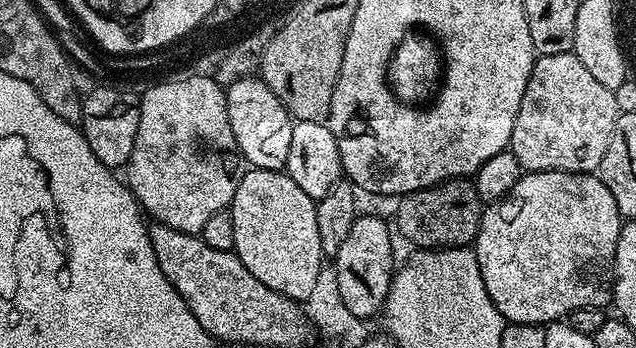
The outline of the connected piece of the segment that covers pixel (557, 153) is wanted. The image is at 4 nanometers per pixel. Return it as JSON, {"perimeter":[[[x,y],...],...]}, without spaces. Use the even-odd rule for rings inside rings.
{"perimeter":[[[575,51],[563,52],[562,54],[550,54],[549,56],[537,56],[535,64],[532,65],[532,73],[530,74],[530,82],[526,82],[526,94],[522,94],[522,102],[518,106],[518,114],[514,122],[514,130],[510,141],[510,151],[514,154],[514,158],[518,158],[521,169],[524,172],[586,172],[595,173],[600,167],[602,158],[606,154],[606,146],[610,146],[610,138],[614,134],[614,126],[618,109],[615,104],[615,94],[613,89],[602,86],[602,82],[598,82],[598,78],[594,78],[594,74],[590,74],[590,70],[586,70],[586,66],[582,66],[582,62],[577,58]]]}

